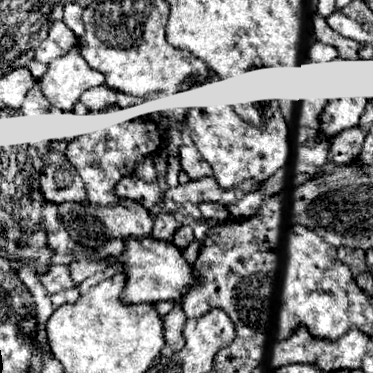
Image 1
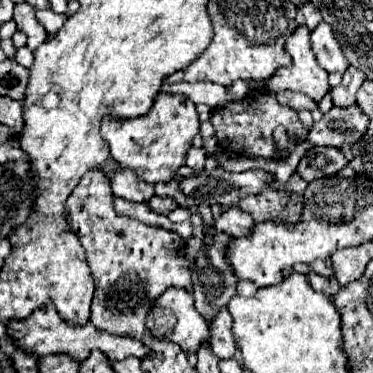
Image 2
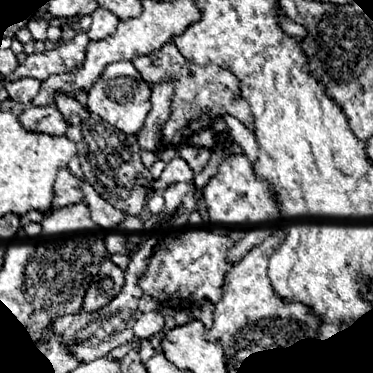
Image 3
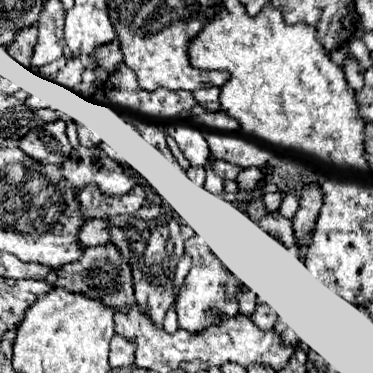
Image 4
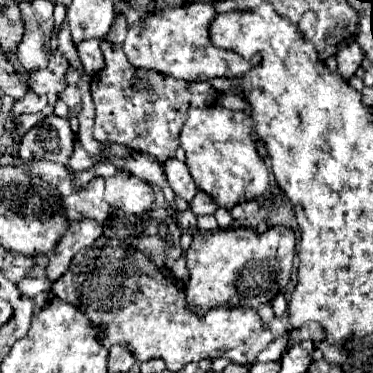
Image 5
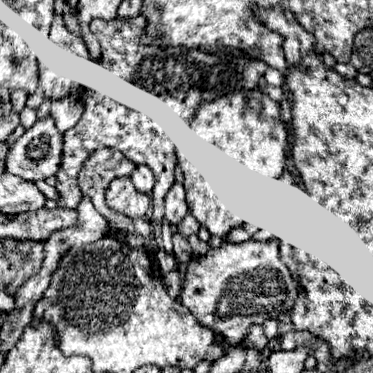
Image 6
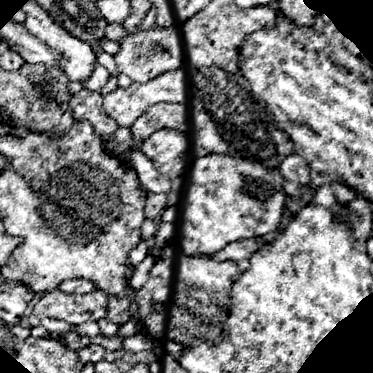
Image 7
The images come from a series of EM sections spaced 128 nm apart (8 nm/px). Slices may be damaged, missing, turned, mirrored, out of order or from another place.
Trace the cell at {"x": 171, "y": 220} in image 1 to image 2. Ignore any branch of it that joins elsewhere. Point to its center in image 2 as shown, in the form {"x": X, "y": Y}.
{"x": 234, "y": 223}

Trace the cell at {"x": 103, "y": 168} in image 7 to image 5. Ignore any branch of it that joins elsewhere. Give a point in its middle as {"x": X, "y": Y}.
{"x": 135, "y": 304}

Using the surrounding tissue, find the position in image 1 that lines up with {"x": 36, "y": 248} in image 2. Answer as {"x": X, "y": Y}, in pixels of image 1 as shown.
{"x": 313, "y": 252}

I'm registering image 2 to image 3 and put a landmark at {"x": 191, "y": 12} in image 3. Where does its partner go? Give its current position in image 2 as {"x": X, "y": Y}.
{"x": 58, "y": 318}

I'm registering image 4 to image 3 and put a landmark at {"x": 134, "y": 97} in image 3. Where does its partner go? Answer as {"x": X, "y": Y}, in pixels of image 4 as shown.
{"x": 210, "y": 300}

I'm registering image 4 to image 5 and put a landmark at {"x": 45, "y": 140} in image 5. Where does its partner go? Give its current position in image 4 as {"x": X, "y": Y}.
{"x": 46, "y": 132}

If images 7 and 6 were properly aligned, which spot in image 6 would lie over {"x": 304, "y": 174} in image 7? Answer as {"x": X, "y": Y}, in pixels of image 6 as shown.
{"x": 285, "y": 75}

